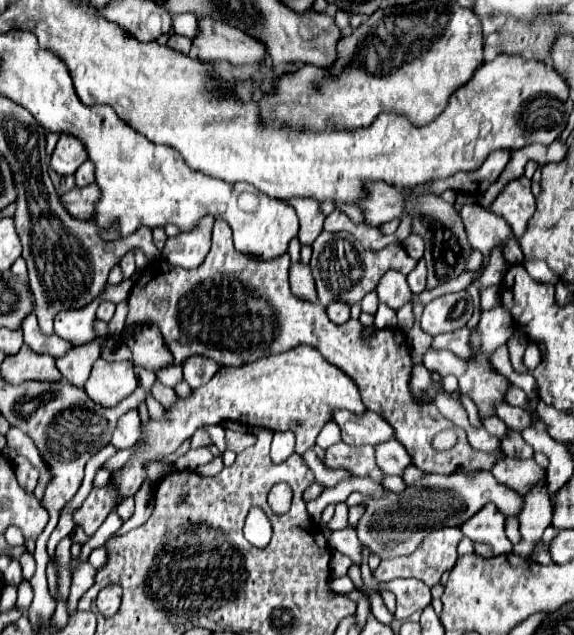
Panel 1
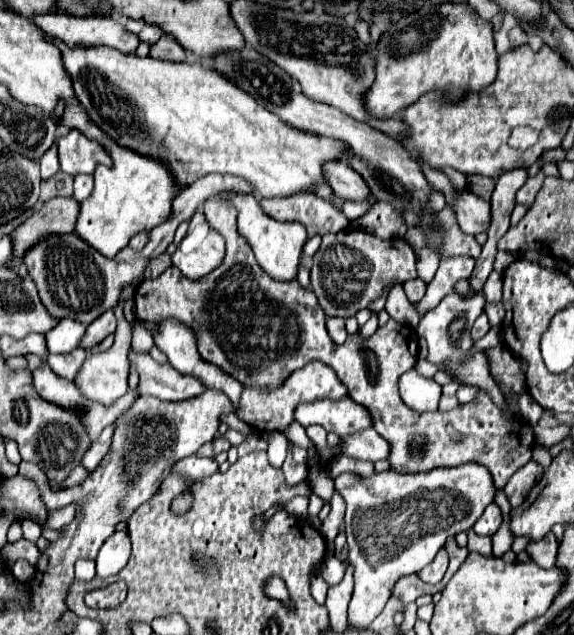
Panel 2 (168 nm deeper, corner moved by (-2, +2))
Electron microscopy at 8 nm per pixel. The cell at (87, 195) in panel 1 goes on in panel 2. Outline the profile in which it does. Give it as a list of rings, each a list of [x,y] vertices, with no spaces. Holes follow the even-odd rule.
[[[55,197],[39,211],[35,211],[23,225],[19,225],[11,233],[11,245],[13,255],[7,263],[7,269],[13,269],[15,263],[31,249],[31,245],[37,245],[37,241],[43,241],[41,237],[49,237],[51,233],[71,233],[75,229],[75,221],[79,215],[79,203],[73,197]]]

